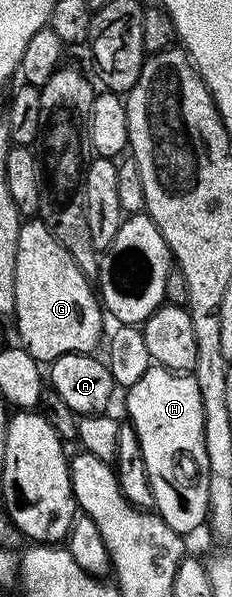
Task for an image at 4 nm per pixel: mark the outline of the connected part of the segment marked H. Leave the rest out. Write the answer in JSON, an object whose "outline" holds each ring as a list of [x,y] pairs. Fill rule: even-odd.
{"outline":[[[151,367],[143,375],[137,383],[127,390],[125,396],[125,409],[127,419],[135,427],[137,438],[139,439],[139,447],[143,451],[143,463],[147,467],[147,475],[149,476],[149,486],[153,492],[153,505],[158,517],[164,519],[167,527],[171,527],[175,532],[182,535],[190,535],[197,528],[206,524],[209,516],[209,492],[207,491],[207,483],[209,482],[209,472],[207,471],[207,447],[203,443],[203,399],[199,395],[199,383],[195,383],[195,379],[189,373],[173,373],[169,369],[160,367]]]}

